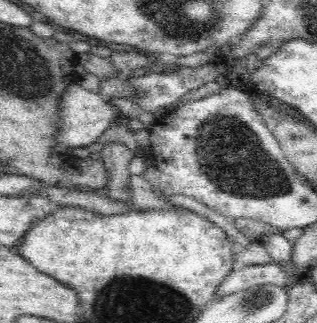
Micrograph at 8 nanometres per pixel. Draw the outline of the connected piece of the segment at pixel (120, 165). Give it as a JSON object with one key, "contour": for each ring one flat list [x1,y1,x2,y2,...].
{"contour":[[121,142,105,144,100,154,100,159,109,175,107,194,110,198,117,198,117,200,129,200,132,197,132,193,127,188,127,182,130,182,131,176,129,163,135,154]]}

